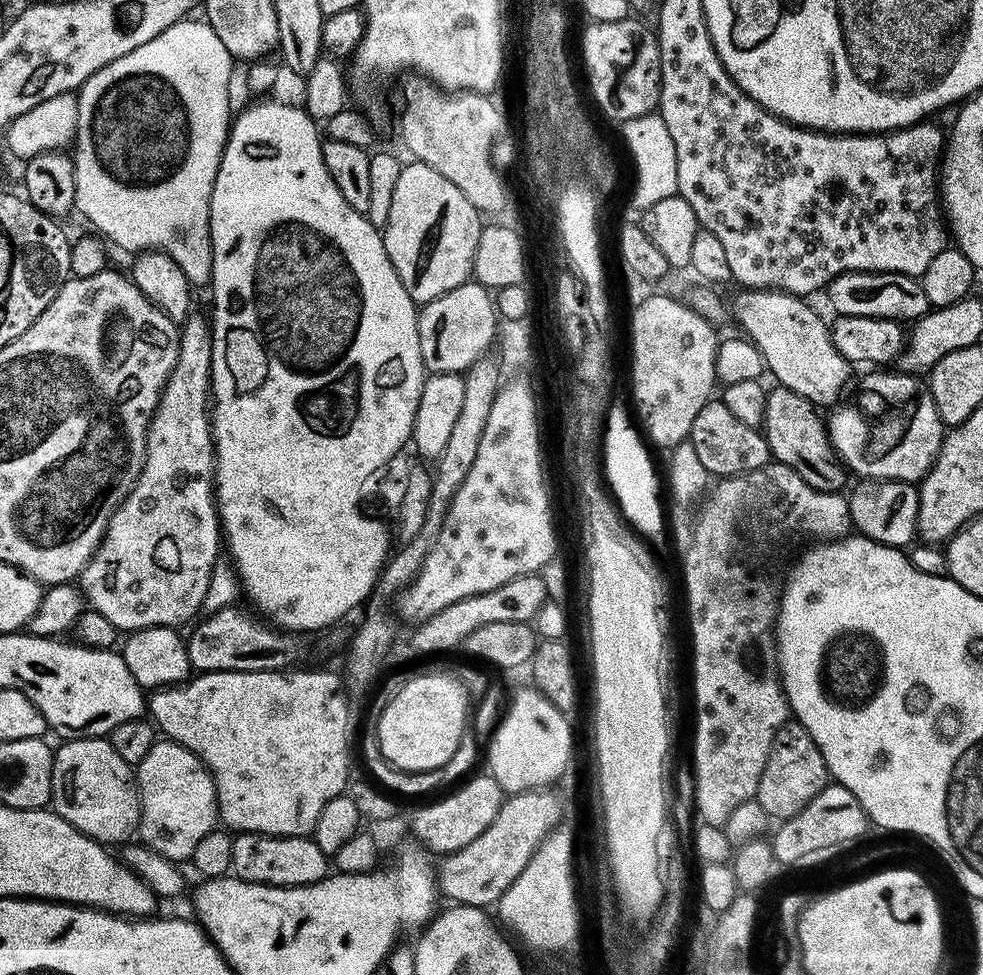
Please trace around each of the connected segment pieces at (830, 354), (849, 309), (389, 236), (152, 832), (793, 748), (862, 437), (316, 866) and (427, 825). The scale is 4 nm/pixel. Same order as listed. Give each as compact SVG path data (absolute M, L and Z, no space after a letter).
M740 290L730 304L730 316L740 323L740 328L745 337L752 341L752 345L762 354L767 371L777 385L782 388L794 390L794 394L802 394L806 399L817 406L832 406L837 403L840 391L848 380L850 365L832 341L829 325L808 305L807 299L798 296L789 296L786 292L773 292L771 290Z
M843 272L828 283L826 294L836 316L865 316L915 322L930 310L926 290L922 290L920 280L897 272Z
M408 162L398 174L397 185L394 186L393 201L390 212L382 229L386 254L402 282L406 286L406 294L417 306L430 303L434 298L454 290L458 286L469 283L472 276L474 254L478 250L478 238L482 231L482 213L450 182L450 178L442 178L438 170L419 162Z
M161 739L138 766L139 839L173 862L191 861L194 846L217 827L216 787L208 767L180 744Z
M792 718L780 727L778 734L774 734L774 742L762 770L755 799L773 821L783 822L794 818L794 814L803 810L829 783L828 767L826 758L822 758L822 750L818 750L806 726Z
M892 370L869 371L872 373L869 376L862 377L860 380L860 389L856 392L856 404L843 404L843 402L840 402L829 411L833 412L826 416L826 435L831 443L832 451L836 453L841 465L851 475L853 472L854 475L860 476L856 478L863 478L864 480L901 480L907 484L916 484L924 479L924 475L931 470L932 463L936 461L936 455L940 453L940 447L946 435L946 426L940 421L940 415L932 401L932 393L928 391L923 379L899 370L888 371Z
M242 832L234 839L232 872L251 884L269 884L271 888L301 888L316 884L330 872L330 858L318 850L307 836L263 836L260 832Z
M491 774L483 775L465 779L455 790L436 798L441 800L421 803L424 805L413 814L412 832L417 836L413 837L429 853L447 854L462 850L462 846L470 846L470 842L474 842L474 838L478 838L478 834L482 834L482 830L494 822L502 803L502 789Z

